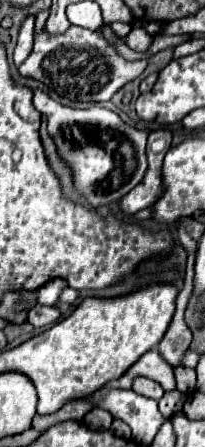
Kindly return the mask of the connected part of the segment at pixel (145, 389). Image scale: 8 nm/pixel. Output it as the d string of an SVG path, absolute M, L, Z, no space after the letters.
M137 378L137 380L133 382L133 390L135 390L137 394L143 394L145 398L153 398L153 400L159 400L159 398L165 394L163 388L159 388L155 382L151 382L151 380L147 380L147 378Z

